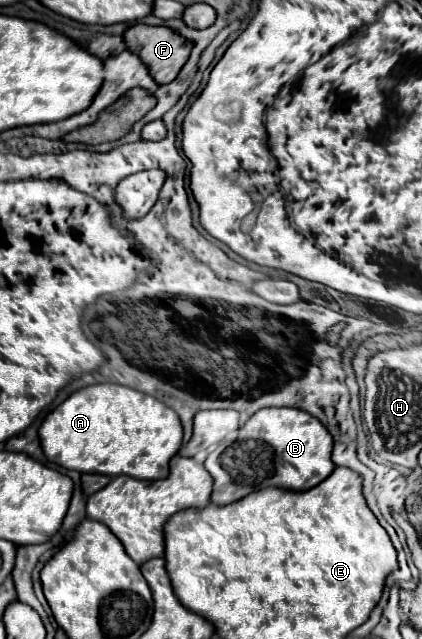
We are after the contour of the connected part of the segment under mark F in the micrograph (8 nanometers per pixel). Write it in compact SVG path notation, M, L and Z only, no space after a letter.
M135 24L125 32L127 48L137 54L149 68L157 84L169 84L177 78L187 62L193 42L179 36L167 26Z

